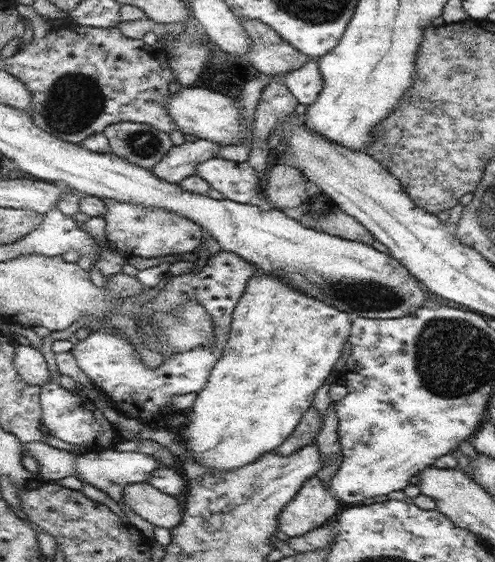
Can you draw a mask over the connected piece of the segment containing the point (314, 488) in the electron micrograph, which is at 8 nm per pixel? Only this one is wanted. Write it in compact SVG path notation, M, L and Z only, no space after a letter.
M309 477L279 513L279 531L287 537L301 537L313 529L333 523L339 505L341 501L337 501L317 477Z

